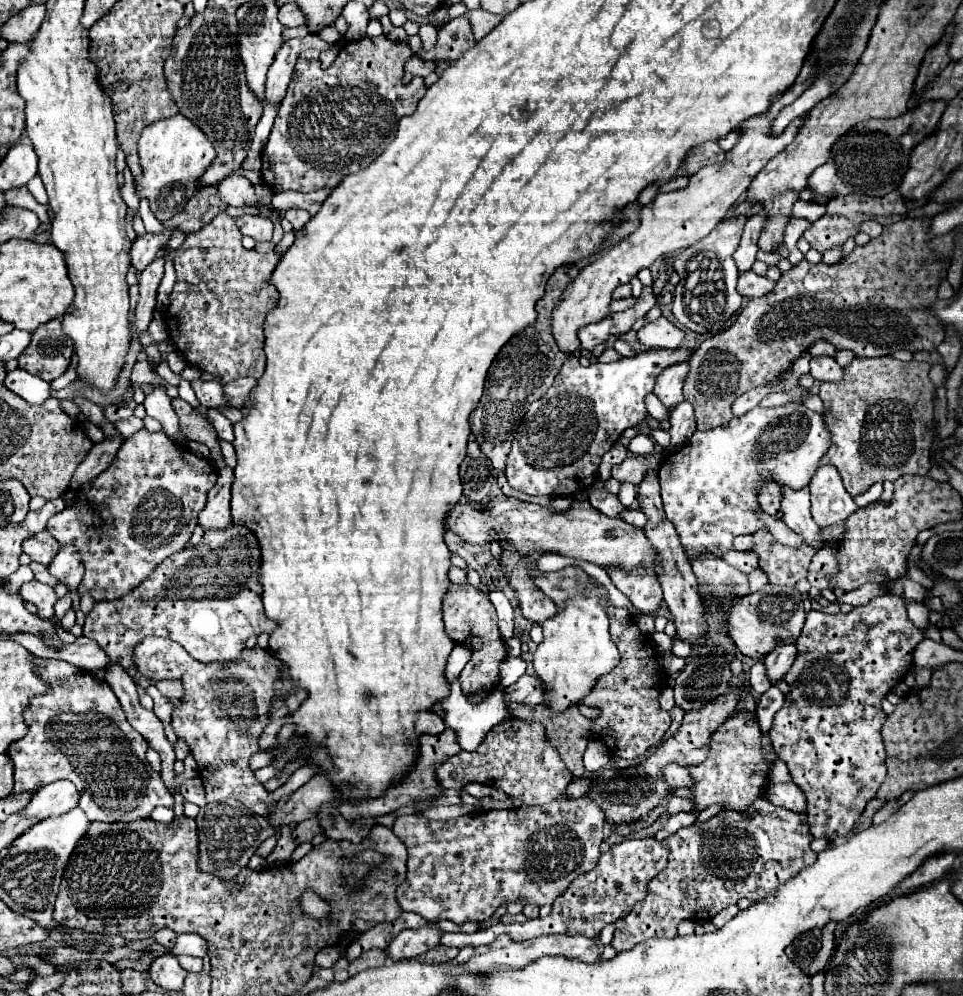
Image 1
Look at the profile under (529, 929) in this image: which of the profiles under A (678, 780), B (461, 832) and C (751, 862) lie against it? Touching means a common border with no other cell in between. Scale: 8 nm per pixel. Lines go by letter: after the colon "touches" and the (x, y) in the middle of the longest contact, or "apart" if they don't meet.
A: apart
B: touches (575, 879)
C: touches (648, 882)

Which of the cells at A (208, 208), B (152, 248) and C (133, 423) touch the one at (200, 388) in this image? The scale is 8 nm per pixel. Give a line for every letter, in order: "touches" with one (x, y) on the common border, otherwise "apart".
A: apart
B: apart
C: apart

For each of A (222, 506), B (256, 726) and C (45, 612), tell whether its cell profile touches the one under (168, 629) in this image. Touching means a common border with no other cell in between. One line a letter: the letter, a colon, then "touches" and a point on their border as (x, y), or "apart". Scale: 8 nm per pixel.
A: touches (218, 529)
B: touches (218, 661)
C: apart

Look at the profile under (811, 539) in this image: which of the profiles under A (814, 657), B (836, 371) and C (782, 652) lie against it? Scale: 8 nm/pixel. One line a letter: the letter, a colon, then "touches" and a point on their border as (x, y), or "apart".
A: apart
B: apart
C: apart

